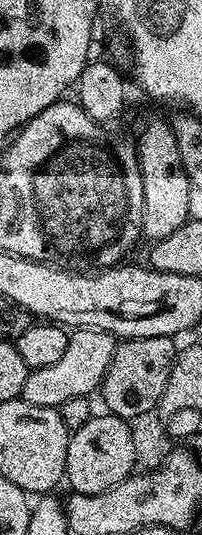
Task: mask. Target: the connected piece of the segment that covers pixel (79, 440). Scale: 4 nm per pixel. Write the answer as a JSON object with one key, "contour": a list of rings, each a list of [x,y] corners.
{"contour":[[[102,414],[103,416],[95,416],[84,419],[81,427],[74,429],[70,433],[67,442],[67,457],[65,458],[65,473],[66,483],[71,483],[69,486],[71,492],[80,492],[81,494],[101,494],[105,490],[109,490],[113,486],[117,486],[121,481],[127,479],[136,471],[137,465],[134,454],[133,436],[130,423],[122,420],[120,416],[112,416],[110,414]]]}

